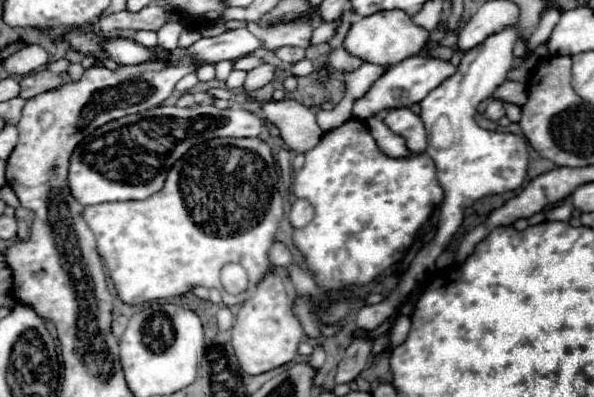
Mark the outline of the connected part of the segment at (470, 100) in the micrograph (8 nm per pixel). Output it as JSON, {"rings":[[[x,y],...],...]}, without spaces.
{"rings":[[[505,27],[493,35],[489,35],[483,43],[469,49],[459,67],[457,73],[451,75],[447,81],[443,81],[437,89],[433,89],[419,105],[419,117],[425,125],[429,147],[427,155],[435,161],[437,181],[445,193],[443,207],[441,207],[441,221],[435,239],[423,247],[417,257],[413,259],[409,271],[401,277],[399,289],[393,291],[385,301],[377,305],[365,305],[359,309],[355,323],[363,331],[377,329],[393,311],[395,305],[405,299],[405,295],[413,289],[413,285],[423,279],[427,273],[435,269],[435,259],[441,255],[441,251],[447,249],[449,239],[463,223],[463,211],[465,207],[473,205],[473,201],[485,197],[485,195],[497,195],[505,191],[515,191],[521,187],[525,173],[527,173],[527,143],[523,137],[509,135],[509,133],[497,133],[497,131],[485,131],[475,123],[475,111],[477,105],[483,99],[489,99],[491,93],[505,81],[507,71],[513,65],[513,47],[519,37],[519,27]]]}

